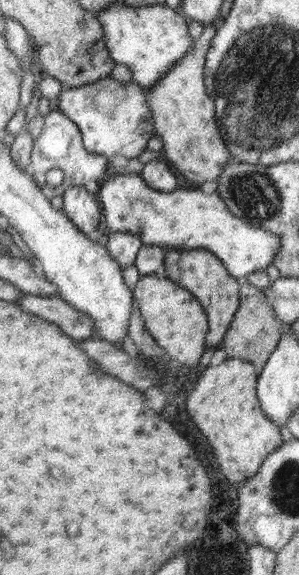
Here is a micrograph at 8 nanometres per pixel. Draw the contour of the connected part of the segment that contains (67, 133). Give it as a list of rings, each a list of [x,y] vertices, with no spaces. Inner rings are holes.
[[[58,109],[51,110],[44,117],[44,126],[36,137],[31,150],[31,163],[29,164],[32,178],[36,186],[50,201],[57,196],[63,196],[70,186],[86,187],[88,182],[103,179],[105,173],[110,173],[110,164],[107,157],[88,152],[83,145],[82,135],[78,127]],[[52,168],[60,168],[64,173],[64,181],[57,188],[50,188],[46,182],[46,173]]]

